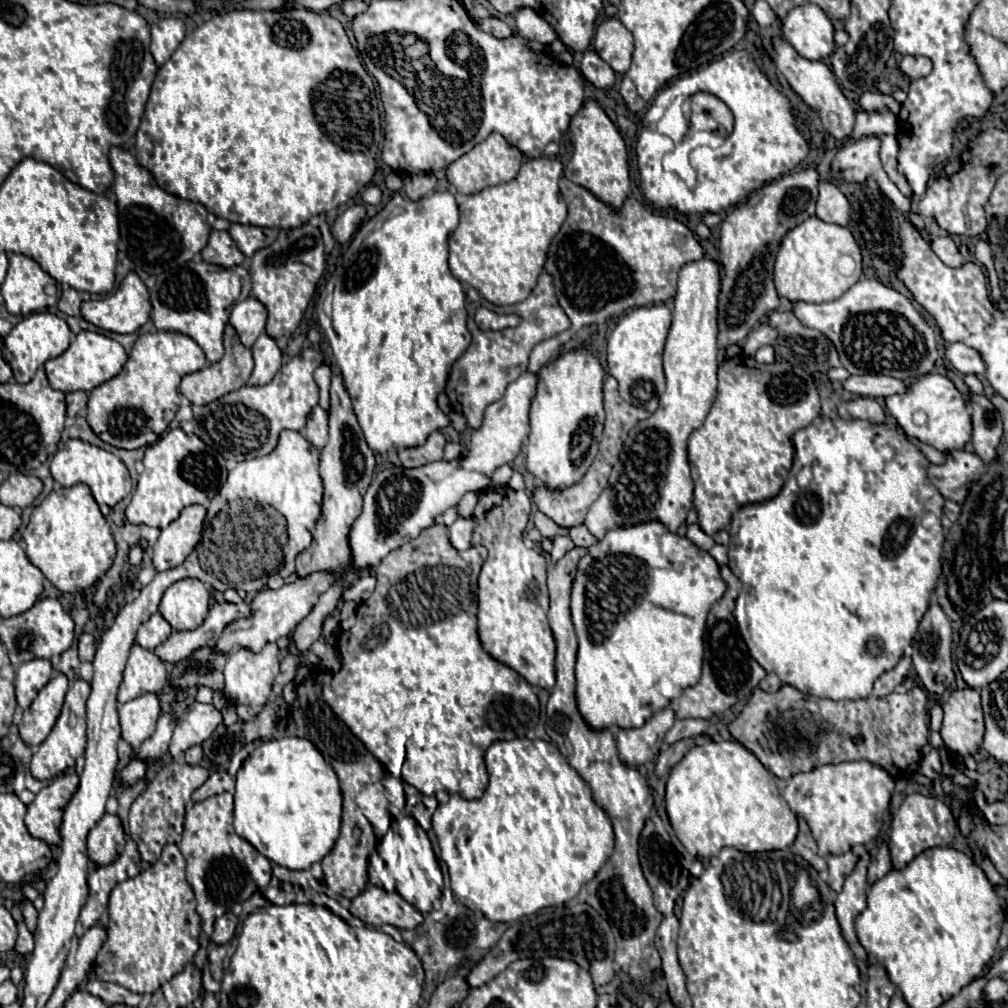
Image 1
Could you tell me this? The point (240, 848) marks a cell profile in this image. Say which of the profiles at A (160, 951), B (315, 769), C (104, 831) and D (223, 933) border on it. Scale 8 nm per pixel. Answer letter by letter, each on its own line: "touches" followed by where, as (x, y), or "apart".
A: touches (194, 897)
B: touches (244, 838)
C: apart
D: touches (213, 925)

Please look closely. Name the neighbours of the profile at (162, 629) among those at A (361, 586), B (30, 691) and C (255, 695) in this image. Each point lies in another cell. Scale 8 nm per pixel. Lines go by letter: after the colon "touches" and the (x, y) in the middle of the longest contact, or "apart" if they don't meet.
A: apart
B: apart
C: apart

